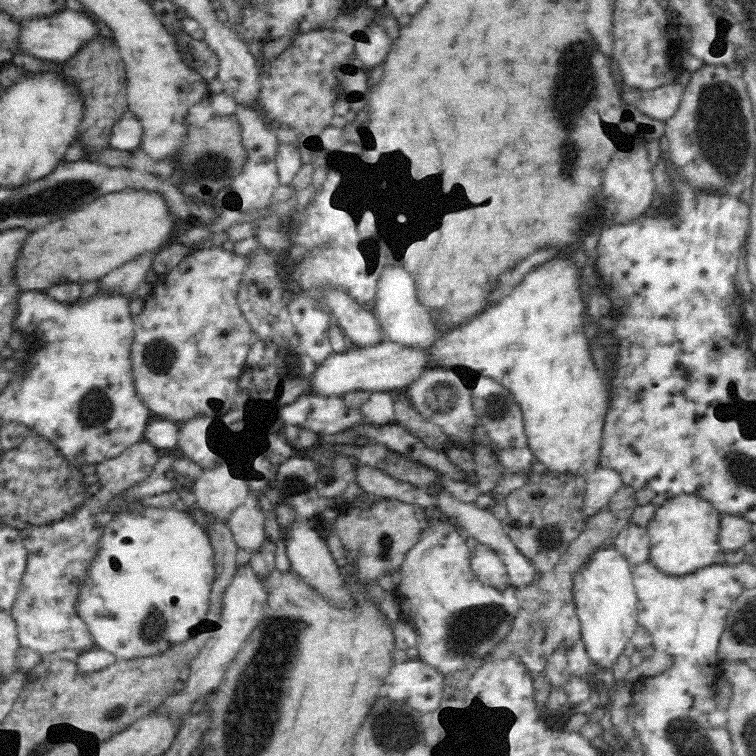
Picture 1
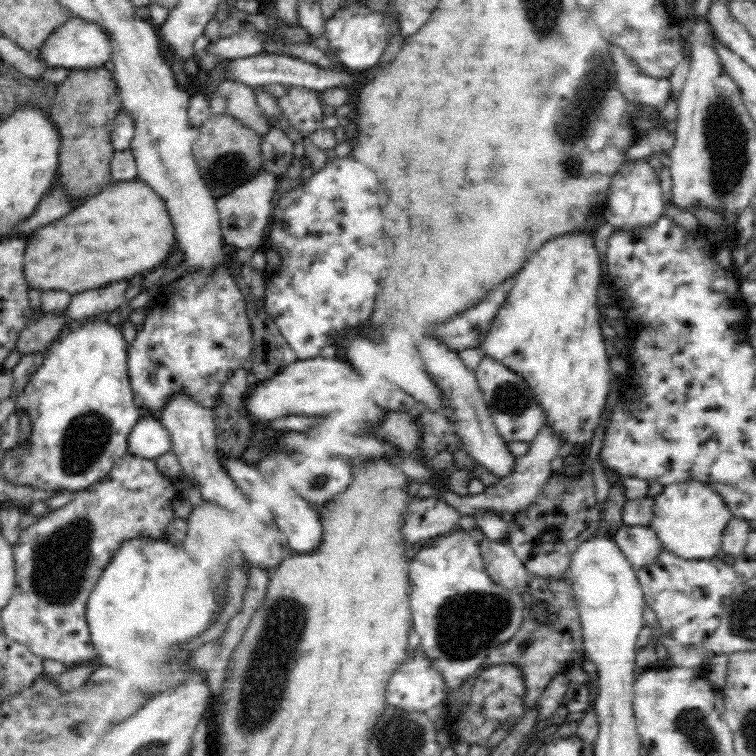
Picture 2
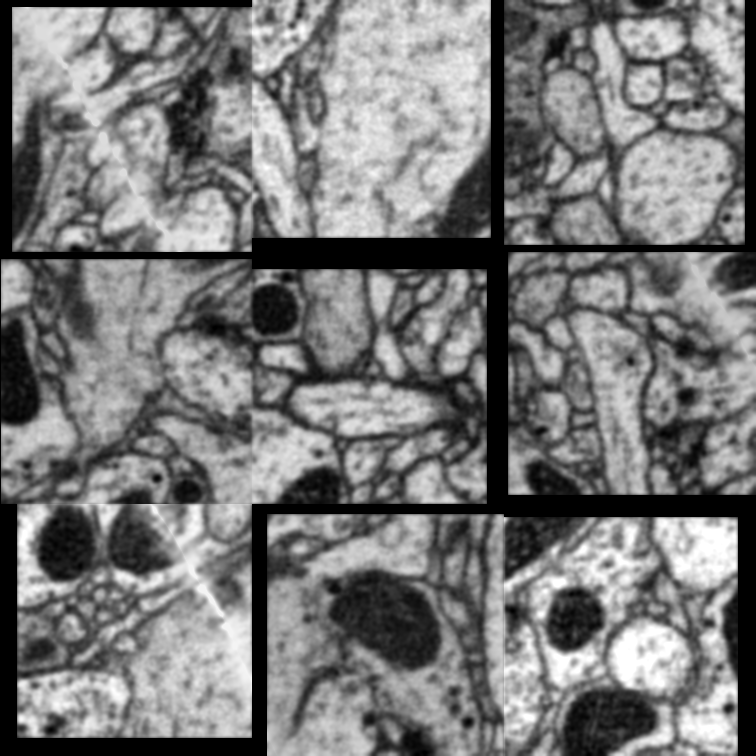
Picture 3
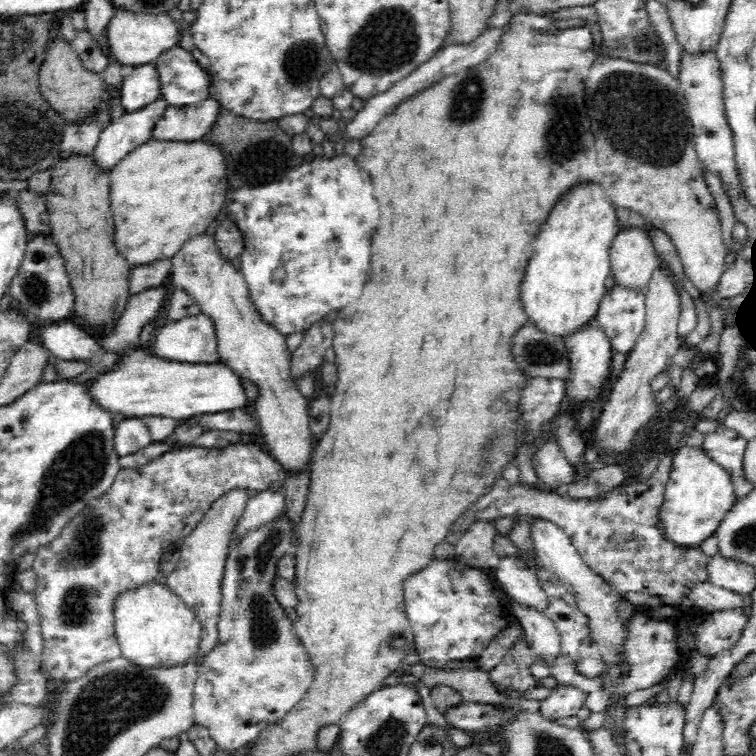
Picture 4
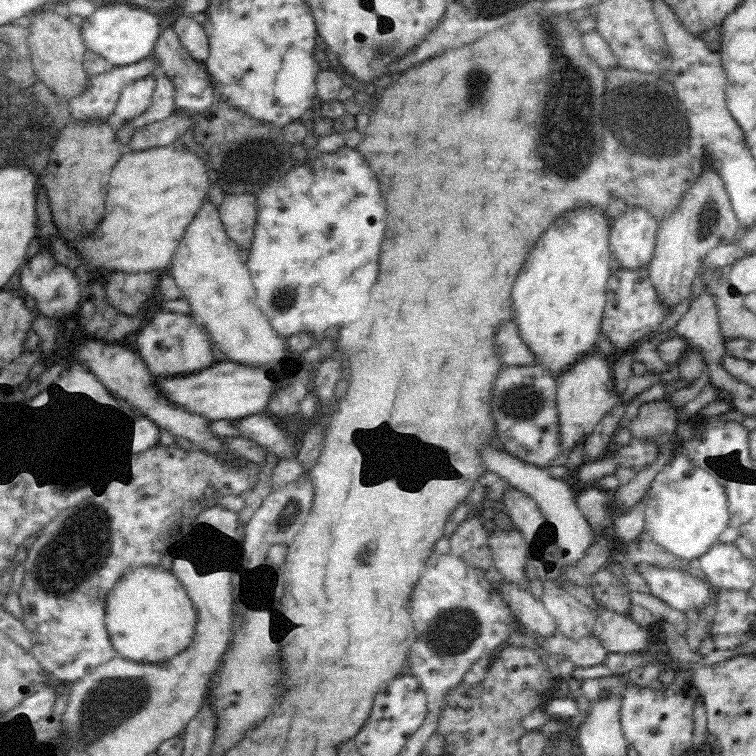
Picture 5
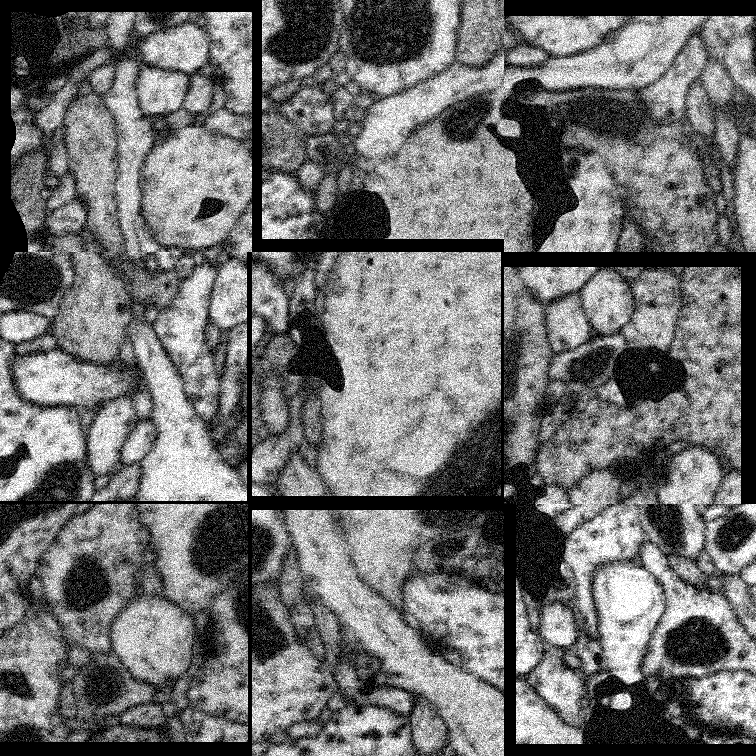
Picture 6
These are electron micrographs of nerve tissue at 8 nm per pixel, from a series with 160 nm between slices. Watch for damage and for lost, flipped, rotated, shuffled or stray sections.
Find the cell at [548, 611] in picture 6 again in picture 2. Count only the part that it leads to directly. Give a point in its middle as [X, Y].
[514, 495]

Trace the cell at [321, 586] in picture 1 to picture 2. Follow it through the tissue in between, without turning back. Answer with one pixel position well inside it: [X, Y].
[300, 523]

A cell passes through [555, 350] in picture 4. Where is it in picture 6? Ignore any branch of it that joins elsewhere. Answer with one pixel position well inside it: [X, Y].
[590, 366]

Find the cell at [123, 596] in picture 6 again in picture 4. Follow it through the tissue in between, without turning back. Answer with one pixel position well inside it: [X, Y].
[118, 545]

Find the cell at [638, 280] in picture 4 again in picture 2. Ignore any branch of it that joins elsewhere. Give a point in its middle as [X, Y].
[636, 201]

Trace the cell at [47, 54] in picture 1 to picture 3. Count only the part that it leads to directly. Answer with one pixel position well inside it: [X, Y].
[655, 38]

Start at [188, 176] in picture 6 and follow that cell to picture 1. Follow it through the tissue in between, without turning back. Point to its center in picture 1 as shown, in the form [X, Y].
[80, 248]

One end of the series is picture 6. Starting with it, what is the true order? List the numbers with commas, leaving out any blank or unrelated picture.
6, 3, 4, 5, 2, 1

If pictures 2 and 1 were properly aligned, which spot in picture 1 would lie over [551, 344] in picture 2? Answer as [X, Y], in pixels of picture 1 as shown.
[545, 352]

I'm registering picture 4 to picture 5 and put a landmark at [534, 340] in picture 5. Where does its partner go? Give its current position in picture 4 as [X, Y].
[534, 340]

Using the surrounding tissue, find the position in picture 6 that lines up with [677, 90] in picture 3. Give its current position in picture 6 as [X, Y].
[190, 103]

